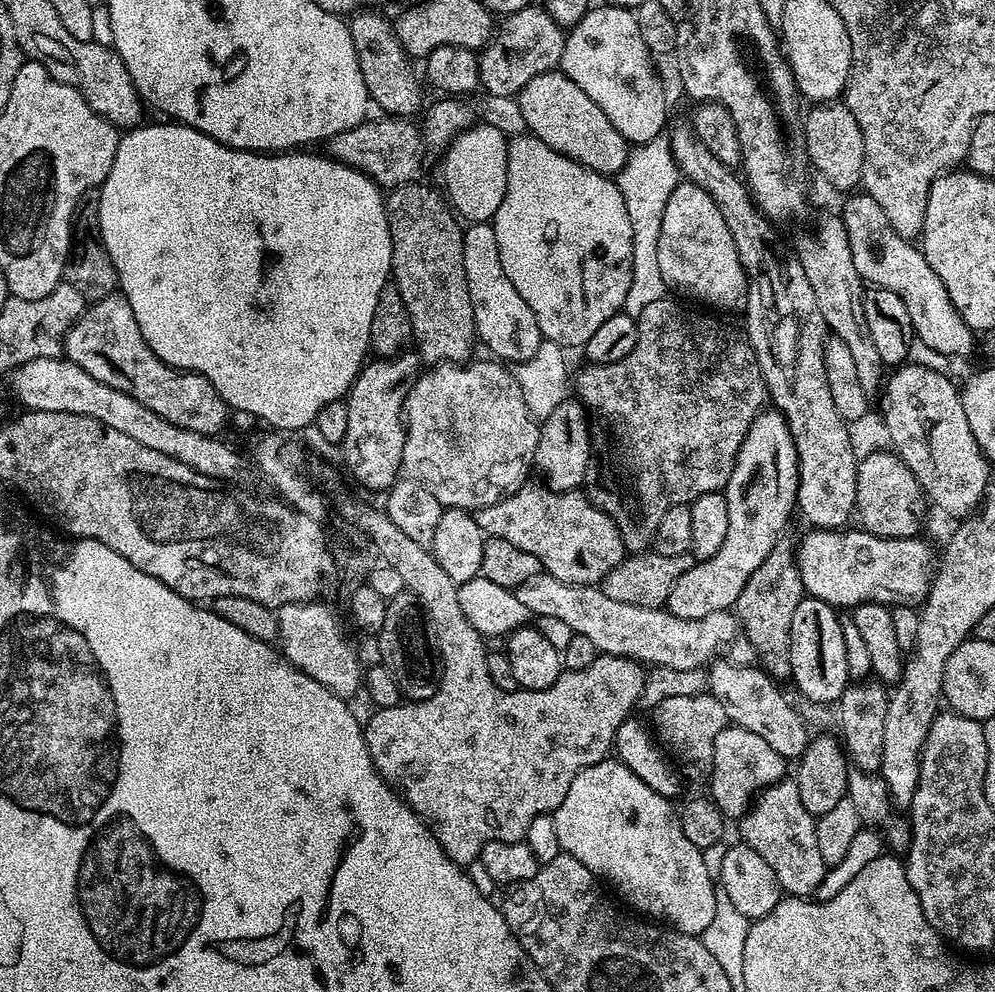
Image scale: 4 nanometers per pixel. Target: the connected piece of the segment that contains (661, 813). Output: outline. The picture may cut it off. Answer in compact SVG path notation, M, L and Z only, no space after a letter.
M605 758L579 772L574 782L570 782L566 798L562 798L554 813L558 842L563 851L578 858L578 862L601 881L609 880L637 908L637 913L663 922L677 932L703 937L706 926L710 926L714 918L717 885L713 873L712 876L708 873L705 853L682 834L680 818L672 804L669 797L650 790L650 786L646 786L646 782L642 782L642 778L638 778L638 774L630 771L619 758Z

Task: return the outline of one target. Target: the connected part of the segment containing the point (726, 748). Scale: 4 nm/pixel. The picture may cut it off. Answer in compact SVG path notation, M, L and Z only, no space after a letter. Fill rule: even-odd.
M735 726L724 728L722 734L714 738L710 798L729 821L739 821L757 794L785 779L784 767L786 767L784 756L778 754L778 750L773 750L764 739L758 738L758 734Z

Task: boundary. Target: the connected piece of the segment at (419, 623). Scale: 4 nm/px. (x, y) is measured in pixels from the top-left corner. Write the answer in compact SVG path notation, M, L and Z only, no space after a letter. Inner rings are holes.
M407 590L394 594L394 598L388 601L386 606L386 622L382 622L382 630L378 633L380 640L379 663L384 664L396 675L396 681L400 687L401 697L409 701L425 700L434 695L440 689L440 651L434 639L434 633L428 626L428 619L424 617L424 611L414 592Z

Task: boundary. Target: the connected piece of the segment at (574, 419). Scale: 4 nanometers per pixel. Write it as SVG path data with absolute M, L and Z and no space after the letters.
M567 398L556 406L554 412L542 420L540 424L540 437L536 447L536 458L534 461L535 471L540 471L539 479L547 487L553 488L555 492L570 492L581 487L580 483L590 476L590 461L592 460L592 434L590 431L590 420L586 415L586 409L579 400Z

